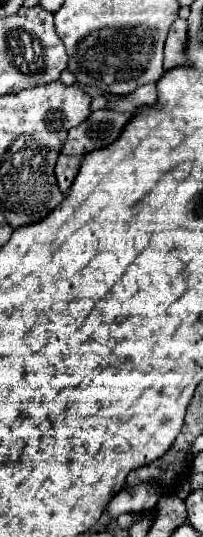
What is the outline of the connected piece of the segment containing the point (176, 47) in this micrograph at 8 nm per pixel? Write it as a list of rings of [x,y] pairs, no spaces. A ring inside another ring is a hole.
[[[178,18],[174,26],[170,26],[170,34],[166,38],[166,48],[164,48],[164,70],[170,70],[172,66],[178,66],[184,62],[182,50],[186,44],[186,20]]]

